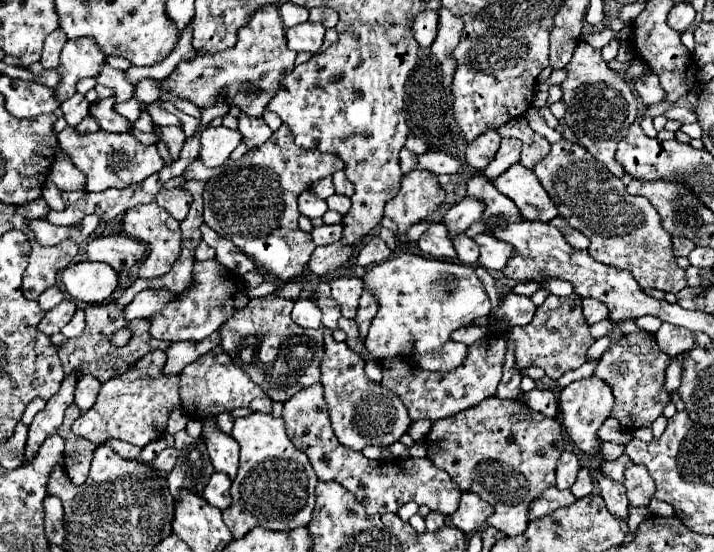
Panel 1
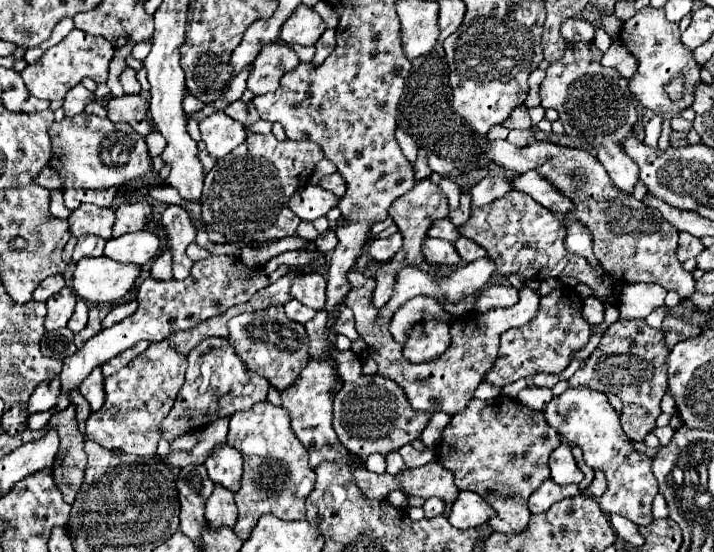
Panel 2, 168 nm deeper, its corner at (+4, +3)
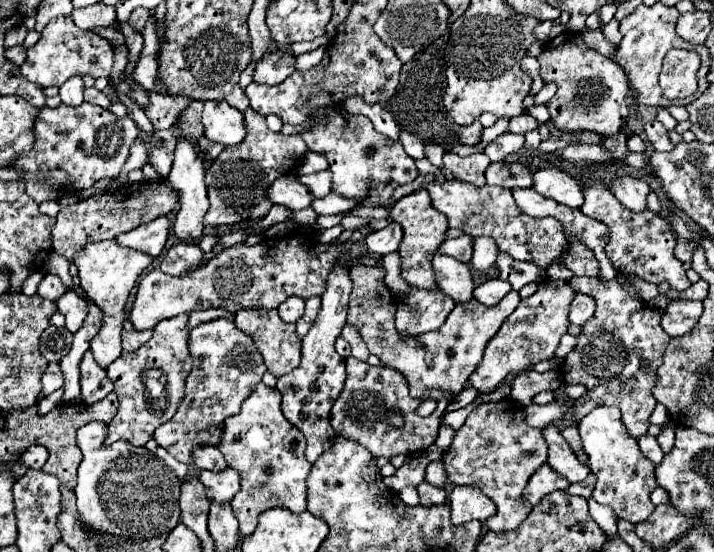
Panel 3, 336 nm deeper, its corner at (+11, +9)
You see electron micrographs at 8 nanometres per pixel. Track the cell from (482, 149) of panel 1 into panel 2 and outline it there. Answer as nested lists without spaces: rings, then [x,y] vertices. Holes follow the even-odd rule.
[[[489,141],[487,157],[509,171],[537,171],[547,177],[559,191],[573,199],[575,215],[593,235],[593,251],[601,267],[621,279],[621,283],[657,283],[667,291],[677,291],[681,299],[691,297],[695,281],[689,271],[677,261],[679,231],[663,219],[657,209],[645,207],[631,195],[623,195],[609,179],[605,167],[583,149],[559,147],[549,141],[535,141],[525,147],[515,147],[509,141]]]

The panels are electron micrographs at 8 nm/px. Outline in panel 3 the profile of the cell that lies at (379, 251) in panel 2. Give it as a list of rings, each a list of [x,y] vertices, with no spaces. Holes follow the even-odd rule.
[[[392,221],[388,227],[370,233],[366,237],[366,247],[370,253],[388,255],[388,253],[394,253],[398,249],[400,241],[402,241],[402,227],[396,221]]]

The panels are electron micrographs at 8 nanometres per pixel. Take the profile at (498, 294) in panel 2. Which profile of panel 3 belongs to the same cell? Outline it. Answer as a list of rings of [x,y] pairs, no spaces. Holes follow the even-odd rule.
[[[490,279],[490,281],[486,281],[474,289],[474,297],[476,297],[476,301],[480,301],[484,305],[496,305],[510,289],[512,287],[508,285],[508,281]]]

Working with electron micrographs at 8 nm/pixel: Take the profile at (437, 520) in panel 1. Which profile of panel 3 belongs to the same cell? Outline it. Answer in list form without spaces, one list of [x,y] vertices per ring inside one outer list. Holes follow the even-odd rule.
[[[428,483],[418,485],[418,495],[420,495],[420,505],[424,505],[424,507],[446,503],[446,491],[438,489],[438,487],[432,487]]]

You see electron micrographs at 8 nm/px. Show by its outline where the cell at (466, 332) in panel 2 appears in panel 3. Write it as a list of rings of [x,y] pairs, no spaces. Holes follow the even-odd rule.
[[[354,265],[350,267],[350,279],[354,287],[348,303],[348,323],[352,323],[358,329],[368,351],[376,355],[382,361],[382,365],[392,367],[406,377],[410,397],[422,397],[428,389],[444,389],[450,391],[452,397],[456,397],[464,389],[476,365],[480,363],[488,341],[498,333],[504,319],[520,303],[518,291],[510,291],[498,305],[492,307],[482,305],[476,299],[458,303],[438,331],[402,339],[394,327],[396,303],[390,289],[384,283],[384,269]]]

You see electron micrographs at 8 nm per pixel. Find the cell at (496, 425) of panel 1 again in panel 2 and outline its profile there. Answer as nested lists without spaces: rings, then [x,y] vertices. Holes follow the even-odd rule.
[[[499,395],[495,399],[479,401],[471,399],[467,407],[451,419],[447,429],[443,431],[443,441],[437,451],[437,461],[453,471],[455,485],[461,491],[475,491],[479,493],[495,511],[497,517],[489,521],[489,527],[499,533],[517,533],[523,531],[529,523],[529,509],[527,499],[529,495],[549,477],[549,455],[555,447],[559,447],[561,437],[559,433],[547,425],[541,411],[533,411],[521,405],[517,399]]]

